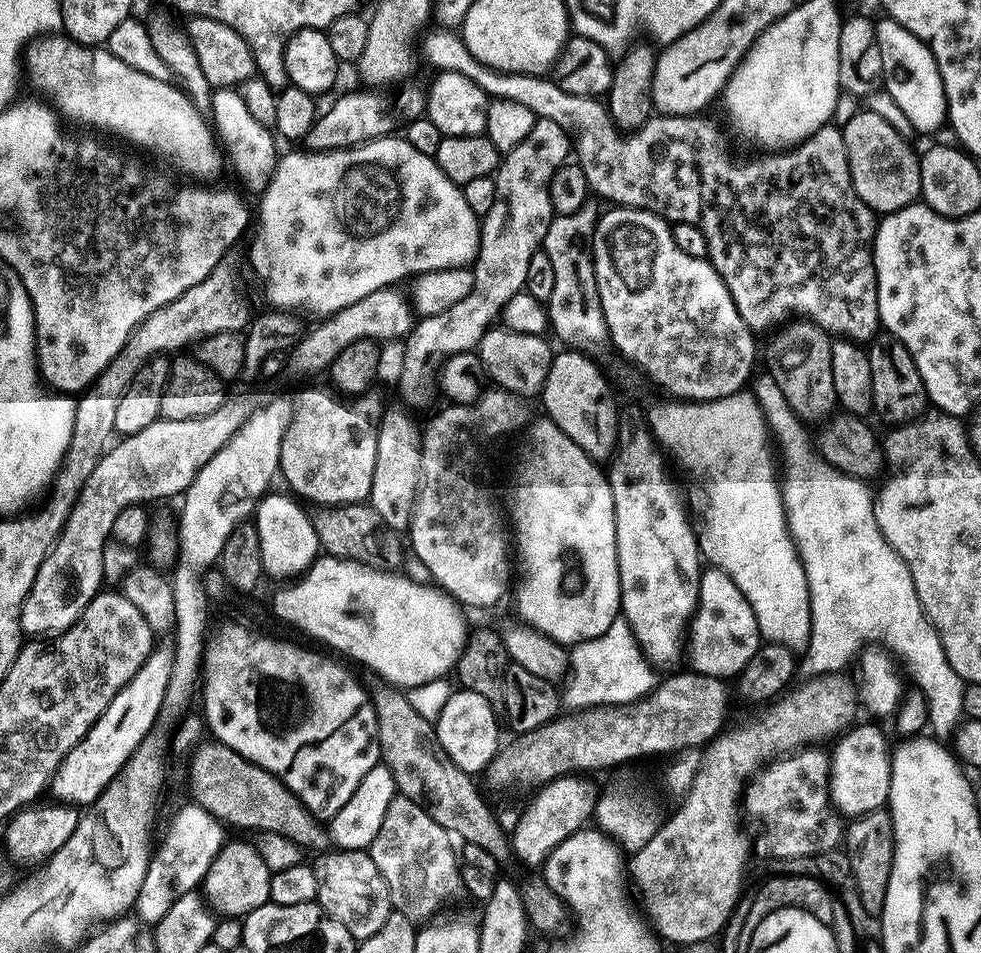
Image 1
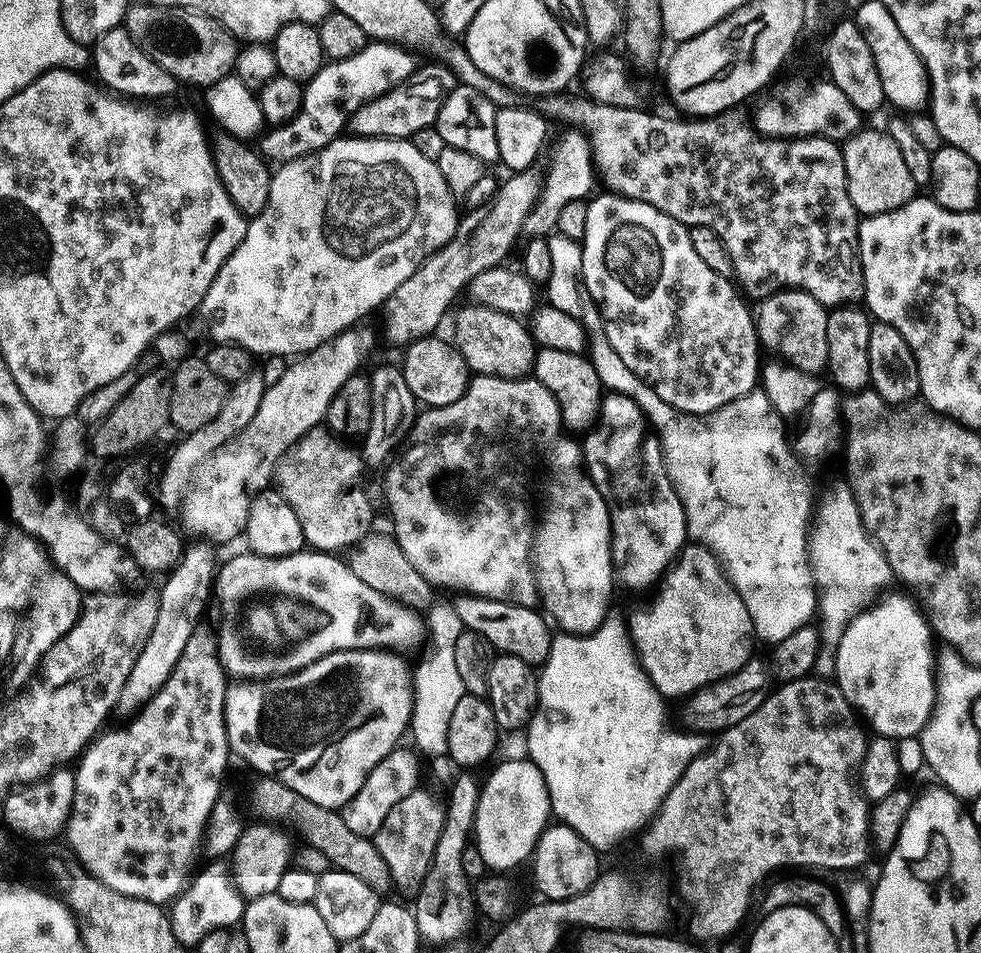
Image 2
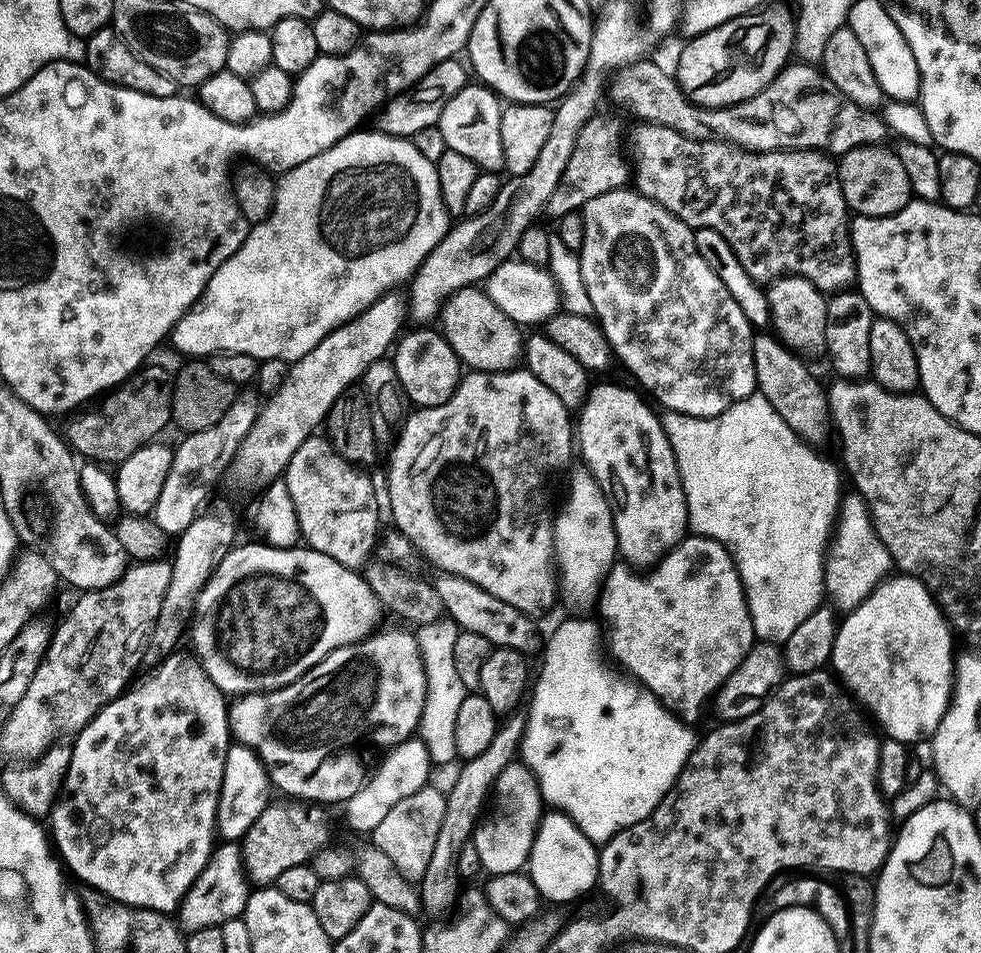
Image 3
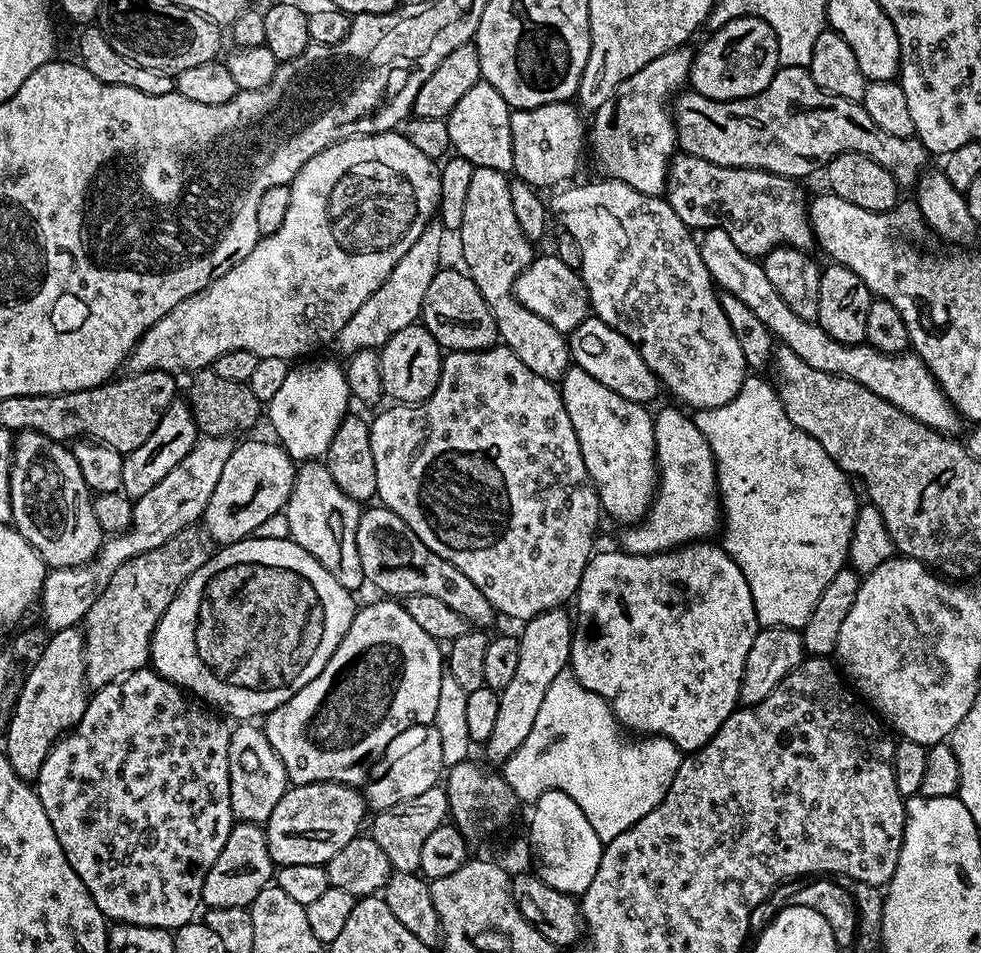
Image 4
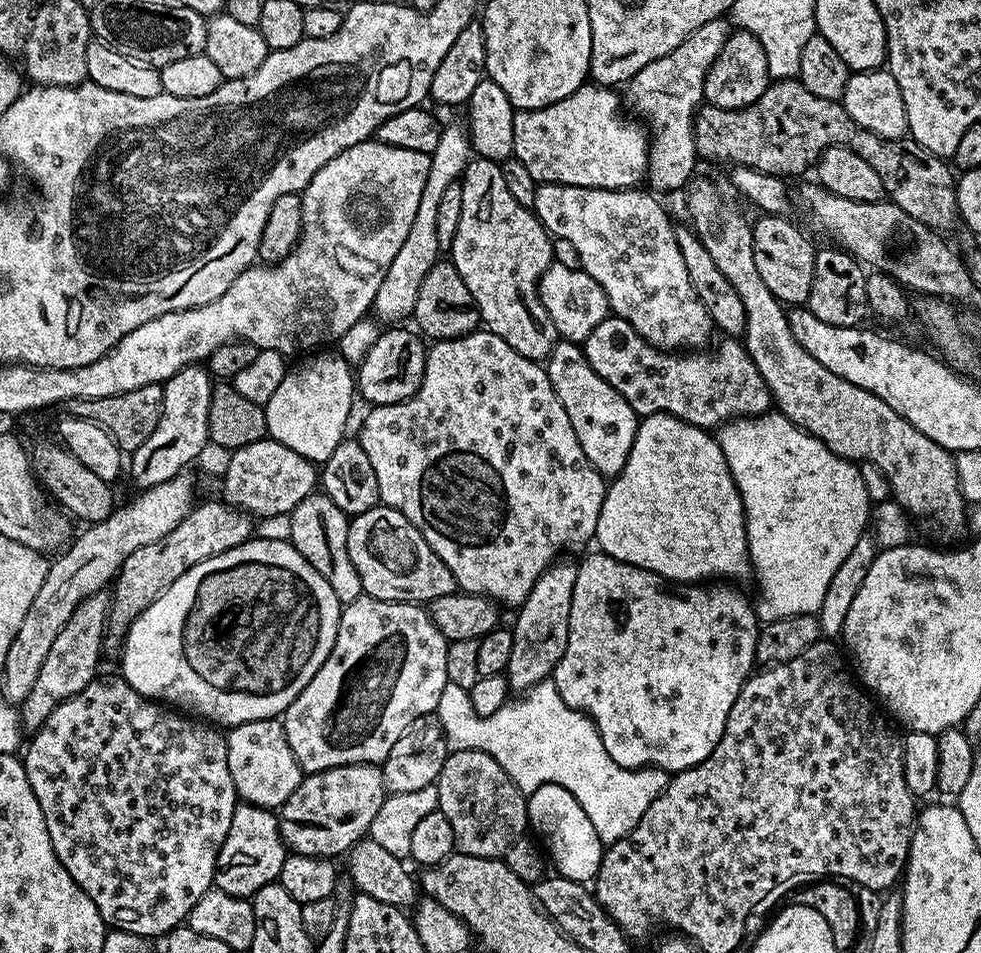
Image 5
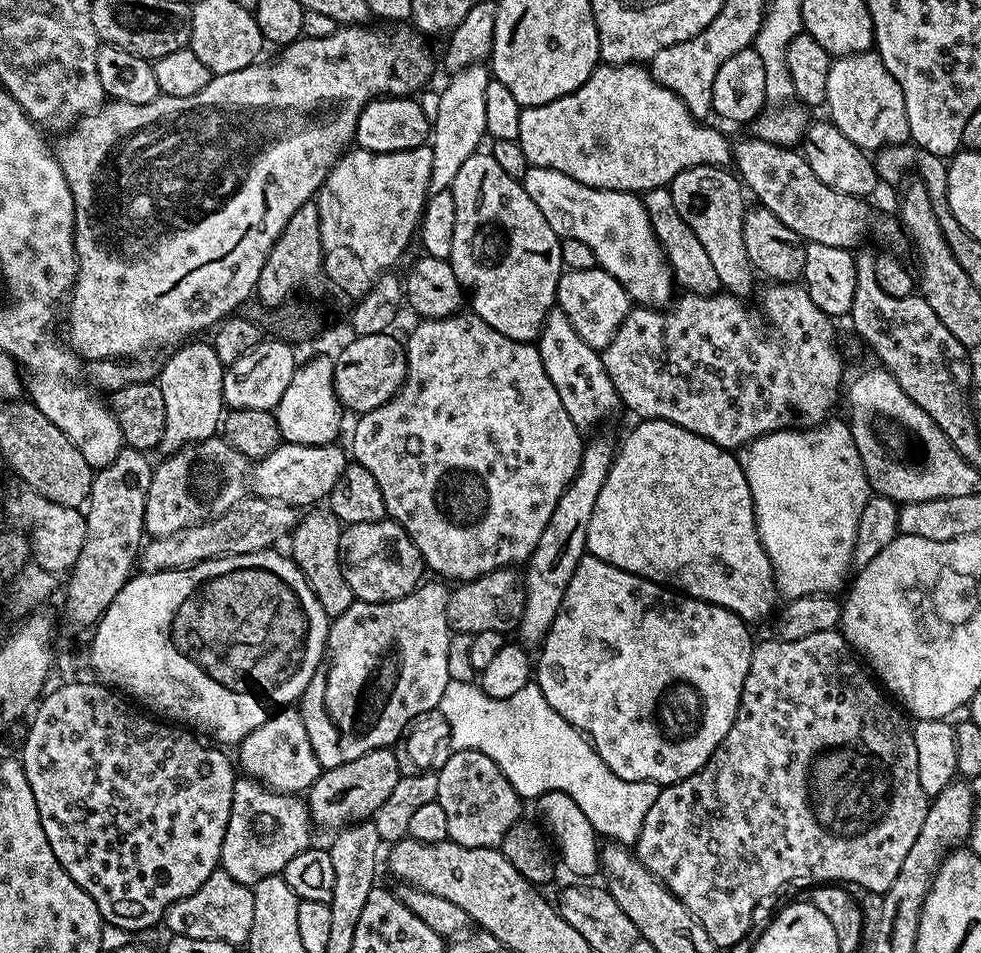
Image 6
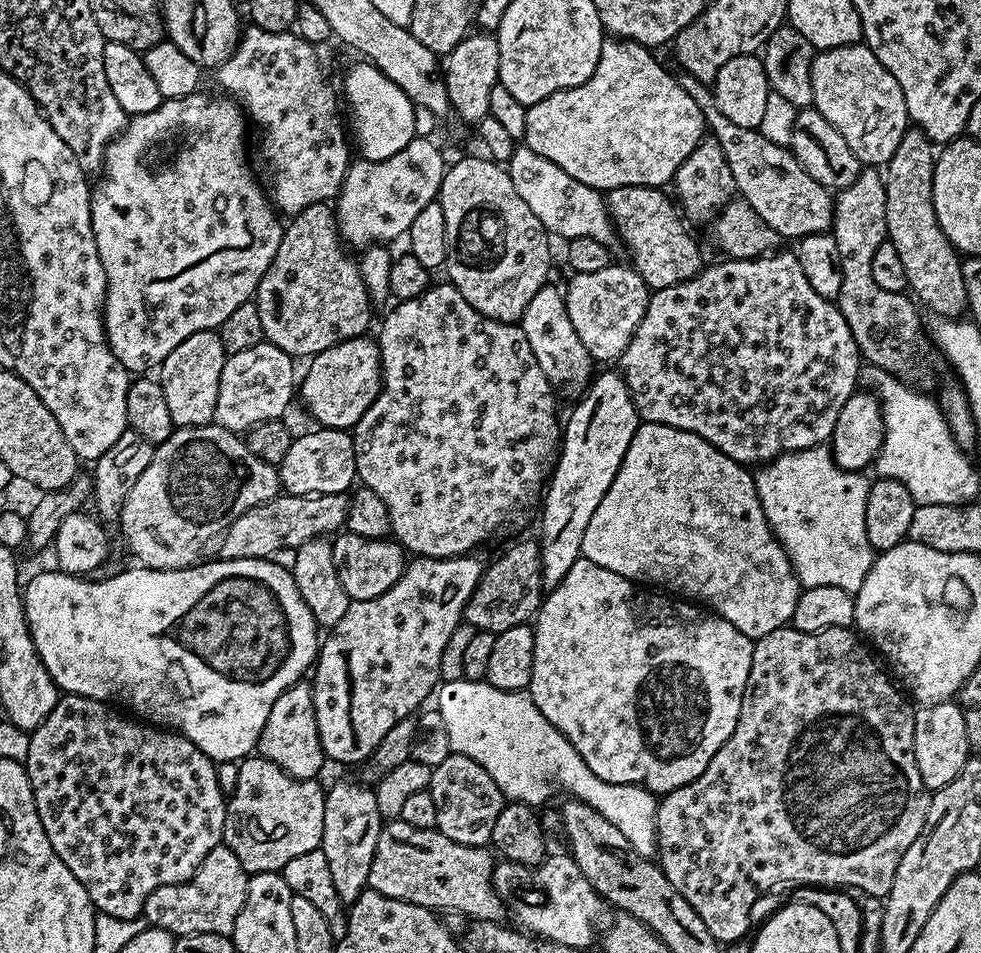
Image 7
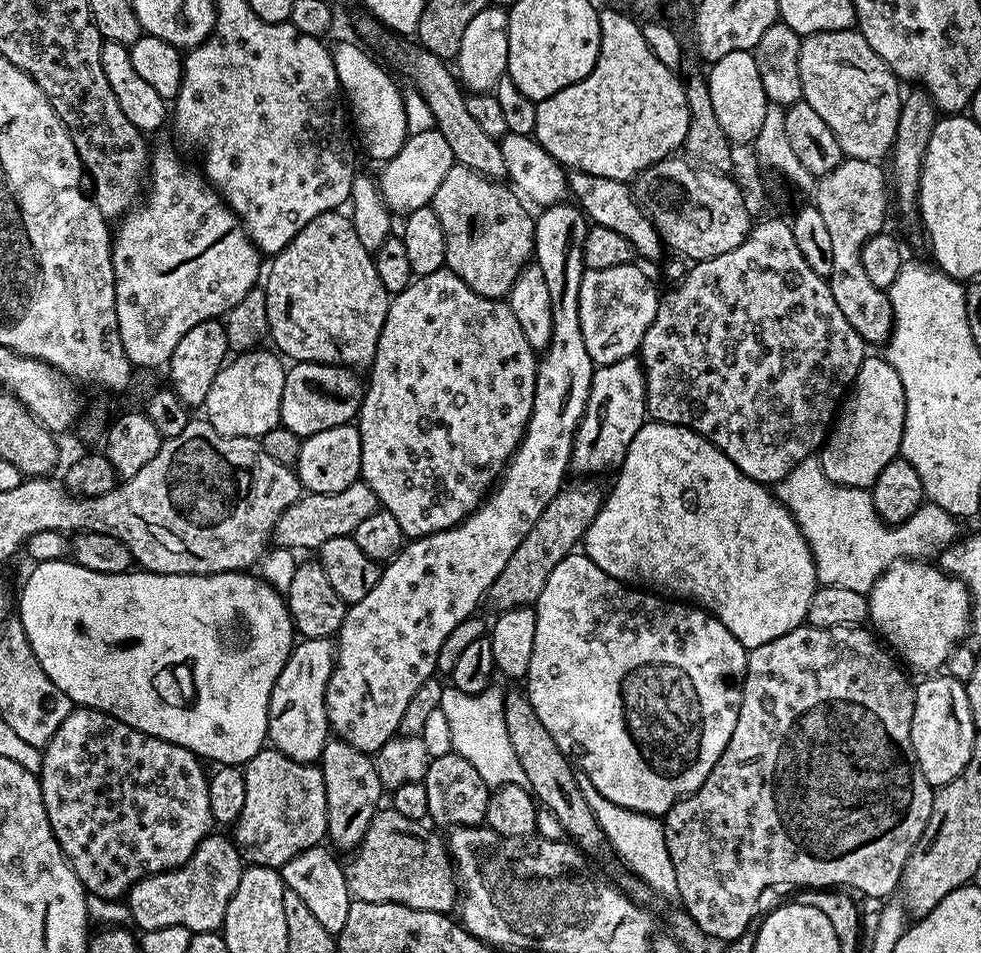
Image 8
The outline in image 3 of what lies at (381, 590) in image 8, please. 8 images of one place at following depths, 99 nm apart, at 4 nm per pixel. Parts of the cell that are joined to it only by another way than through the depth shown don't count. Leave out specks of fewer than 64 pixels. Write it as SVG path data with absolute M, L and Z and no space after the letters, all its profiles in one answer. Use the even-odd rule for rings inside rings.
M403 627L400 628L388 628L385 632L377 630L371 636L358 641L357 644L347 644L341 648L335 648L320 664L320 672L336 672L336 676L332 676L332 680L316 680L316 684L308 684L308 688L304 688L304 692L300 692L300 696L296 696L296 692L284 692L280 688L280 696L274 696L271 692L259 692L251 696L243 696L237 699L237 704L233 703L229 707L229 721L233 725L241 724L240 736L238 736L239 743L252 748L260 756L265 767L270 770L271 783L277 789L280 787L288 795L285 797L295 798L300 802L319 802L324 806L338 802L340 804L349 800L352 795L358 793L362 785L360 780L356 781L356 756L352 751L362 747L363 744L377 744L378 747L384 748L383 750L391 750L409 739L419 729L428 698L428 669L424 662L420 643L416 640L415 635Z

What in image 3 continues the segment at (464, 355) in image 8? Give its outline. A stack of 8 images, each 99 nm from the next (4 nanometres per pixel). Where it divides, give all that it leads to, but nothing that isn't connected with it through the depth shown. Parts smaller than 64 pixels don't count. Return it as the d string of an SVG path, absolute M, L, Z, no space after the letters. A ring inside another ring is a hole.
M517 366L507 372L477 372L469 371L467 374L461 375L460 384L456 388L456 392L442 406L434 406L433 408L416 408L407 413L406 419L399 425L400 437L396 440L396 445L392 448L392 457L388 460L388 504L392 507L392 520L395 531L405 536L411 542L413 549L417 553L422 552L426 559L432 564L440 567L441 573L450 576L461 576L470 582L474 582L478 586L482 586L482 590L486 590L494 598L498 598L502 602L506 602L510 606L514 606L516 612L522 612L529 618L536 618L539 612L544 612L547 608L552 608L556 604L556 584L558 588L558 572L554 566L554 510L552 514L552 496L548 491L555 486L560 480L560 475L568 468L568 463L572 460L572 448L574 452L574 420L570 417L570 410L558 398L558 394L554 394L554 390L550 390L550 386L542 386L542 382L538 382L538 378L534 378L534 374L525 370L523 367Z

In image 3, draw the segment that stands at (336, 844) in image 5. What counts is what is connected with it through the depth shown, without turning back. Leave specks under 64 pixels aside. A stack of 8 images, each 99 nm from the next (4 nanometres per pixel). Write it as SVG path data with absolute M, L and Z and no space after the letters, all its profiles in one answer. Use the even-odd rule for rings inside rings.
M304 802L284 803L288 804L270 803L242 839L251 879L260 886L271 885L278 874L290 870L290 866L309 863L315 853L329 843L328 820L324 817L323 807L309 806Z

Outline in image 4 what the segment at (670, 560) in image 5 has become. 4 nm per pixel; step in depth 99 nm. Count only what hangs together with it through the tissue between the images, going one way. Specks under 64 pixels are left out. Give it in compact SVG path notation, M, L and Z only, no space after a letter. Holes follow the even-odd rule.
M664 408L655 413L654 442L656 443L656 470L658 487L656 498L643 520L625 527L623 551L633 552L635 556L655 556L658 552L671 552L683 548L693 542L704 542L717 535L722 524L722 509L720 506L720 489L716 482L716 459L702 434L698 430L695 419L691 415L683 416L681 409Z

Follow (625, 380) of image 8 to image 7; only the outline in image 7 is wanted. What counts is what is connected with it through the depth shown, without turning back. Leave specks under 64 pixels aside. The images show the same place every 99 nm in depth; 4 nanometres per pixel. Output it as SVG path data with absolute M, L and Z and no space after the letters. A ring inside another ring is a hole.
M619 371L593 375L577 400L580 401L573 406L568 421L563 421L558 455L542 492L544 513L540 516L538 543L542 578L548 590L556 588L558 582L566 578L570 566L581 559L582 534L586 534L586 526L590 526L598 502L606 498L606 490L610 490L610 482L614 482L622 458L626 458L626 450L630 450L630 442L642 423Z

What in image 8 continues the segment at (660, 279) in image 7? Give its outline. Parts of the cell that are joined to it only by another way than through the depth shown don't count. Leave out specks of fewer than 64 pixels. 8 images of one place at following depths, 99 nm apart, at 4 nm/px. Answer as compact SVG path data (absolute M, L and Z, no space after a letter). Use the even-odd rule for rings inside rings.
M575 170L567 173L568 192L581 212L592 224L601 224L610 230L622 234L626 242L632 244L632 251L637 257L645 256L648 260L656 260L662 249L662 237L656 233L652 220L644 213L643 207L637 204L632 189L623 180L614 178L598 178L585 172Z

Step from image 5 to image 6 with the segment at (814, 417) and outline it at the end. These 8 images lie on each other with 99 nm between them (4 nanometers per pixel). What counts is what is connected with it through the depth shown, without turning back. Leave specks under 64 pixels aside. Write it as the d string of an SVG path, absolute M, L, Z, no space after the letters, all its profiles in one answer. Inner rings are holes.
M699 164L677 174L672 180L670 191L682 222L686 222L686 226L694 230L694 235L698 237L698 242L702 242L710 262L714 265L721 289L727 290L733 296L748 298L752 292L754 269L746 254L746 192L739 175L727 167L715 168L709 164Z

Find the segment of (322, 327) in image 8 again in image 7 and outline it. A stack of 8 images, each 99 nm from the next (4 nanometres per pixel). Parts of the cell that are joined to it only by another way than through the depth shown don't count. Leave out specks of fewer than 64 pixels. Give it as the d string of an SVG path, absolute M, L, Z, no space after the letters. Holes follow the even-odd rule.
M327 203L306 206L306 210L296 213L287 221L274 254L274 262L270 262L266 274L262 274L262 282L256 287L254 297L262 318L265 341L278 346L278 350L287 356L311 358L338 342L352 340L369 331L367 328L372 320L374 305L362 282L359 263L355 259L347 260L340 247L342 241L336 227L336 213Z

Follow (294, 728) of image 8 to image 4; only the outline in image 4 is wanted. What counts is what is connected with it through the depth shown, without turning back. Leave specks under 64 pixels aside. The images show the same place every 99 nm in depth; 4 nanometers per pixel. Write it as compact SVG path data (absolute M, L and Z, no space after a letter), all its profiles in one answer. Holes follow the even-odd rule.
M242 722L230 730L230 794L231 812L241 823L267 823L274 806L290 784L281 759L274 753L263 729L250 722ZM236 727L236 728L235 728Z

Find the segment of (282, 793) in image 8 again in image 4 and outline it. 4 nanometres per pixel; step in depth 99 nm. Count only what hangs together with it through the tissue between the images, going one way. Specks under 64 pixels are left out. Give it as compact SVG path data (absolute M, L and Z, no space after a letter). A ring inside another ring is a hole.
M233 823L226 846L222 846L222 854L218 854L218 862L214 862L206 874L200 895L203 907L248 908L260 891L269 887L273 876L274 865L268 853L264 828L259 823Z

